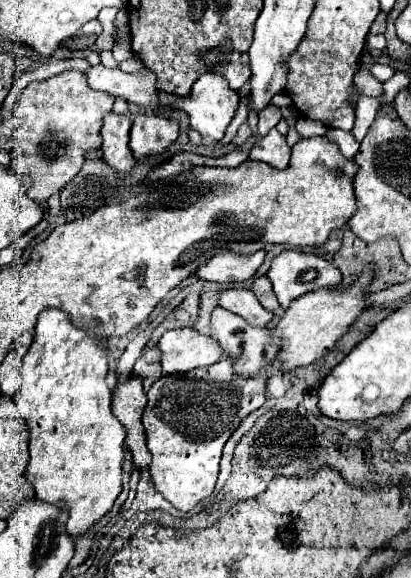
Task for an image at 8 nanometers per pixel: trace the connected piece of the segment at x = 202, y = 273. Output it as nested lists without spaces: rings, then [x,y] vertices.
[[[260,249],[252,255],[236,255],[232,251],[222,251],[216,257],[212,257],[206,265],[202,265],[196,275],[206,281],[216,283],[242,283],[258,271],[258,267],[264,261],[266,251]]]

